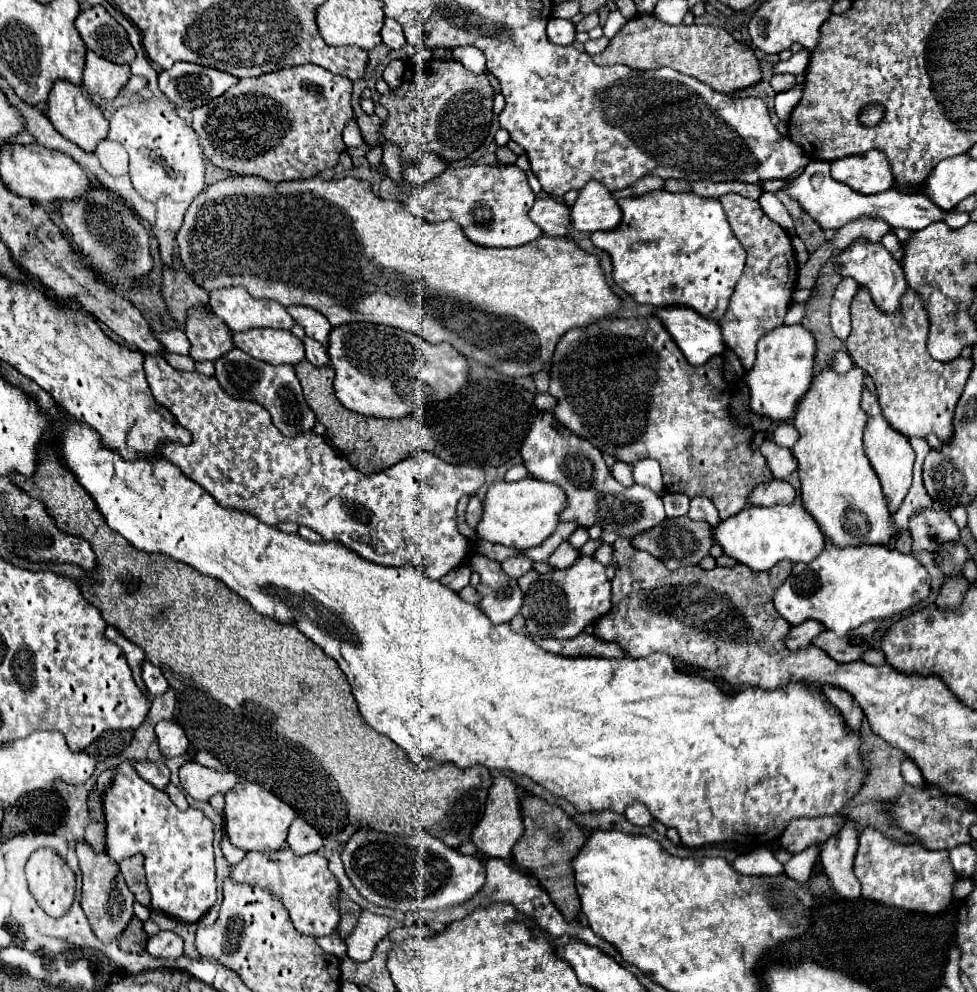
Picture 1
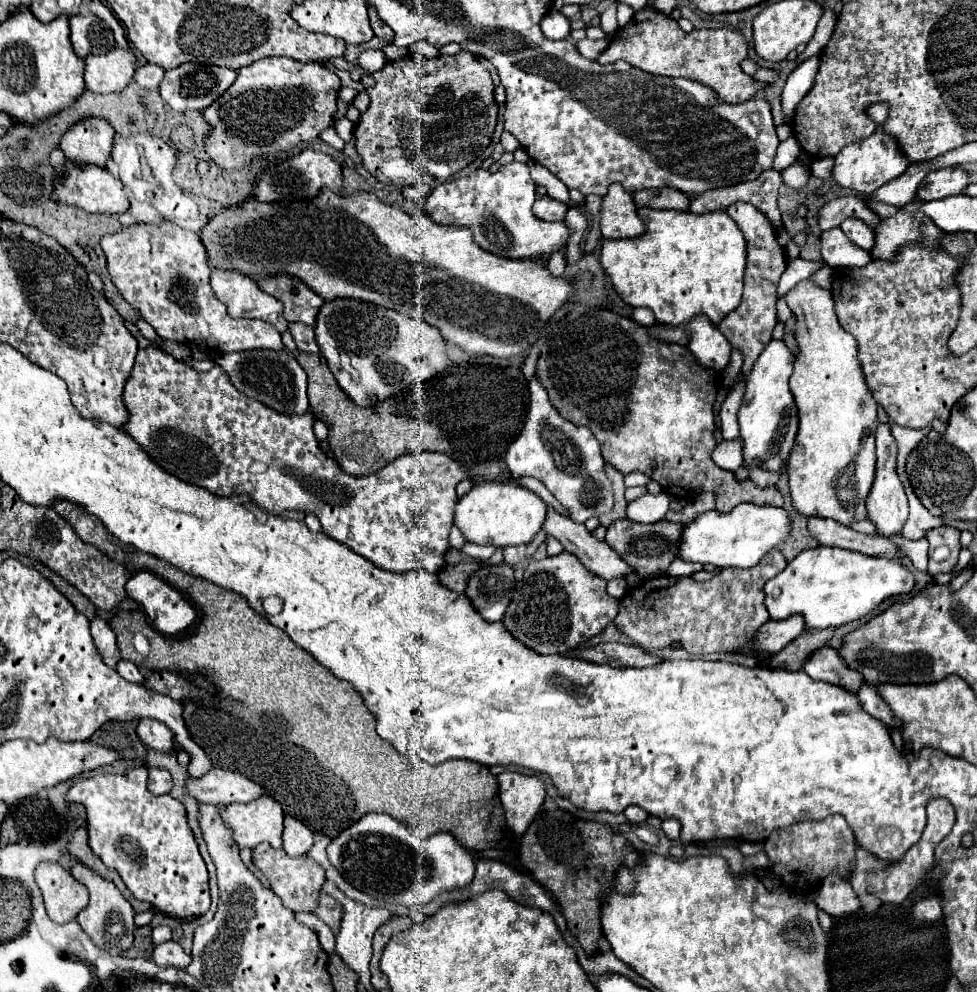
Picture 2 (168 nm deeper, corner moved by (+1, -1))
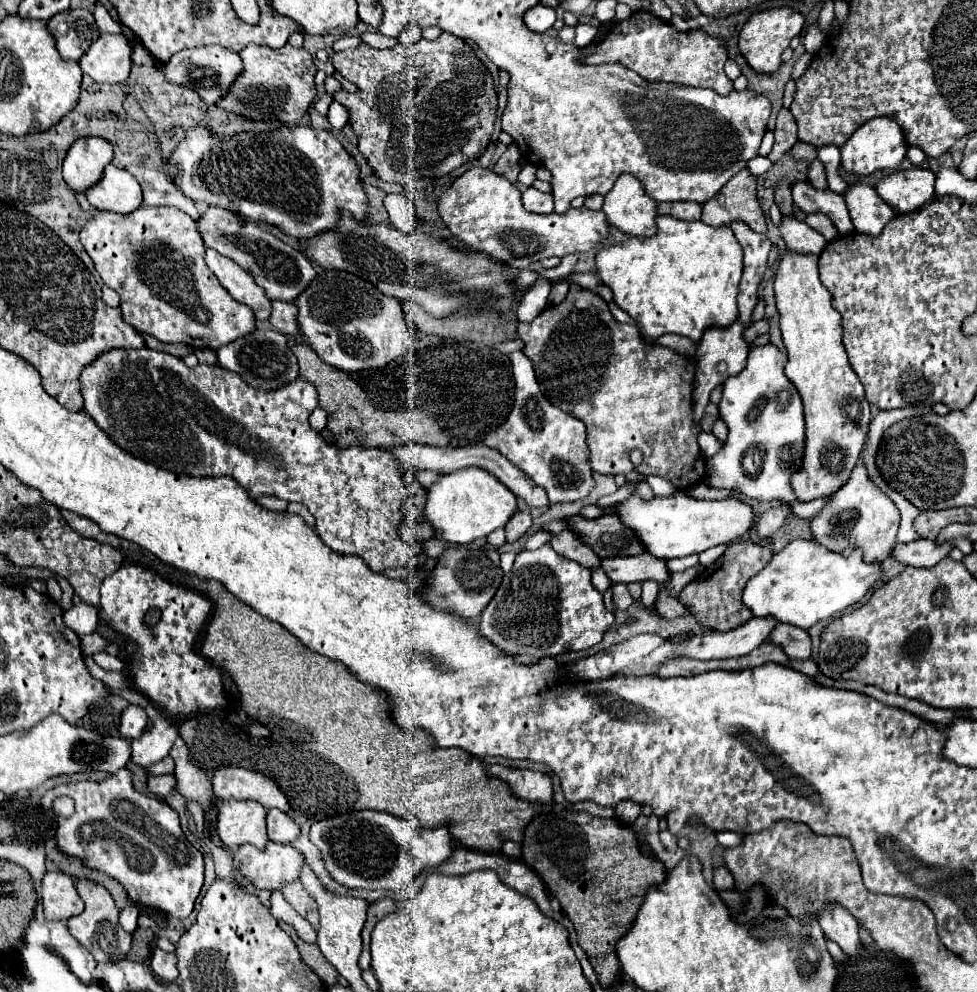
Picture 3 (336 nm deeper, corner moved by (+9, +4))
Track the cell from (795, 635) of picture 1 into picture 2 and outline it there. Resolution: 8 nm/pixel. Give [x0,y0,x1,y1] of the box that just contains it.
[743,614,805,656]

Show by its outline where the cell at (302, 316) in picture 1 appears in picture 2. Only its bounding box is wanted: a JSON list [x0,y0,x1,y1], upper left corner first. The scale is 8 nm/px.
[259,276,323,326]

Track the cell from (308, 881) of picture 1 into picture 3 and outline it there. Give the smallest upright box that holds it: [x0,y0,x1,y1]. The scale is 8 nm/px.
[233,841,303,891]

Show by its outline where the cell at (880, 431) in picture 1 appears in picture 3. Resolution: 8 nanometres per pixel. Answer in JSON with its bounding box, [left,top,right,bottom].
[811,461,899,563]

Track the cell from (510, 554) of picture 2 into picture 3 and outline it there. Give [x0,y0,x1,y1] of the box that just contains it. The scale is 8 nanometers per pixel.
[507,511,531,543]

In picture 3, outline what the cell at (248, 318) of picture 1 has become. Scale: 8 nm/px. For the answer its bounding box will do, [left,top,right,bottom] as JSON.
[205,249,271,321]

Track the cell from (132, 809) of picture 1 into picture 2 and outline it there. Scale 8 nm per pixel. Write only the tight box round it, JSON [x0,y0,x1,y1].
[67,766,211,918]

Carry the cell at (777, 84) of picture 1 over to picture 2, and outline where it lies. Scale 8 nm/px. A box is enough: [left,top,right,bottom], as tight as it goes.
[597,8,769,104]

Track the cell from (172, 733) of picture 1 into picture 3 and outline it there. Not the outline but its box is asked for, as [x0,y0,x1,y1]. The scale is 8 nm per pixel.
[119,705,147,739]

